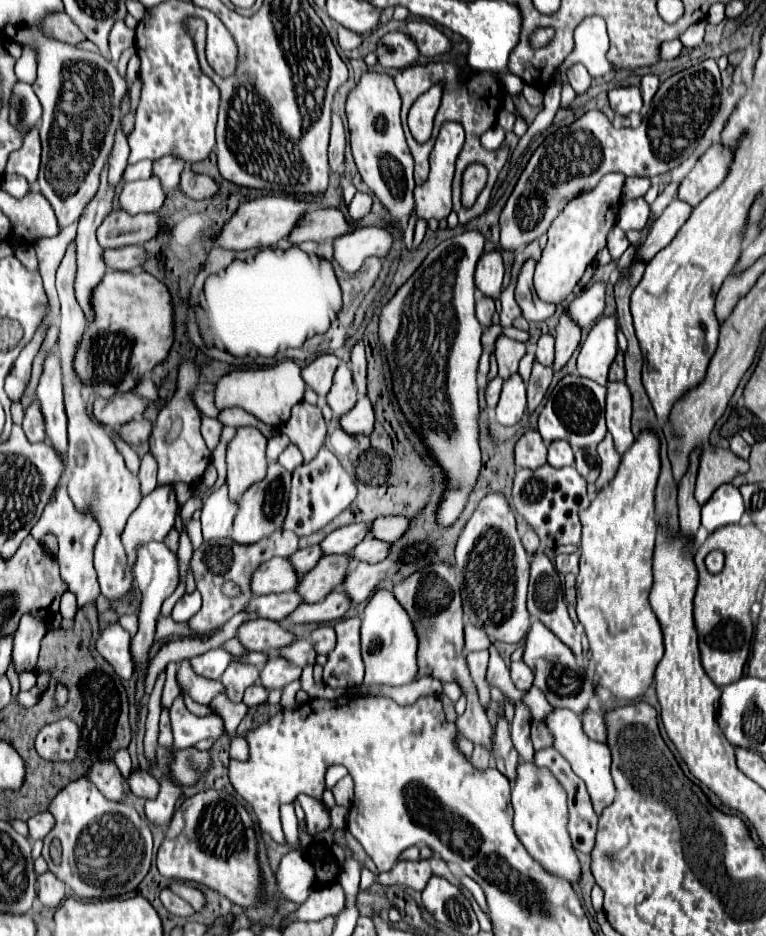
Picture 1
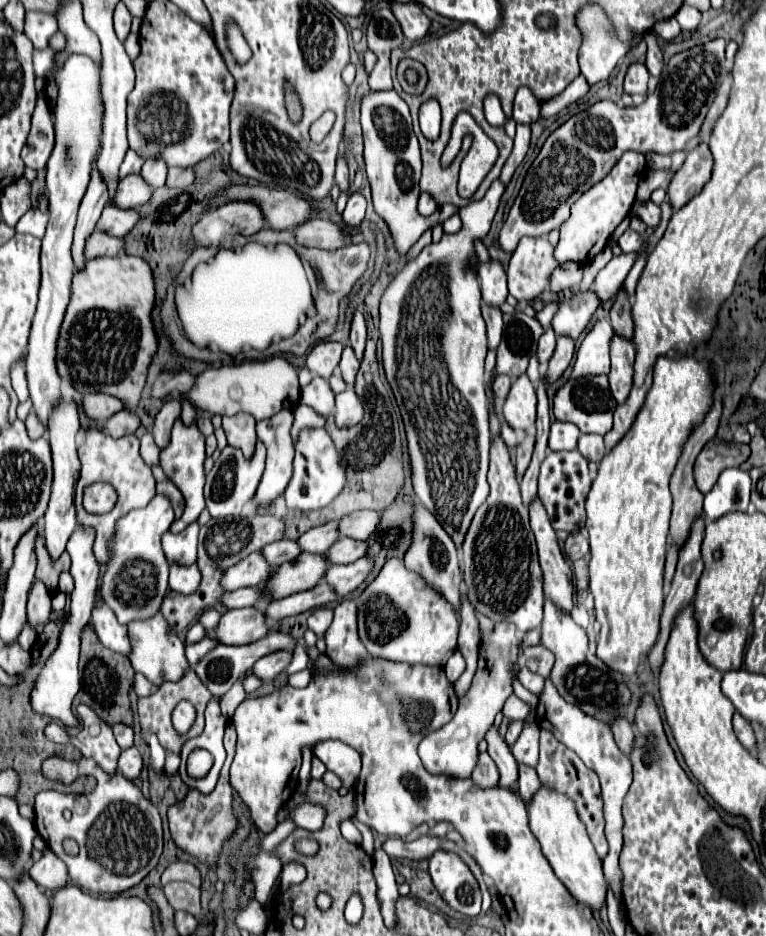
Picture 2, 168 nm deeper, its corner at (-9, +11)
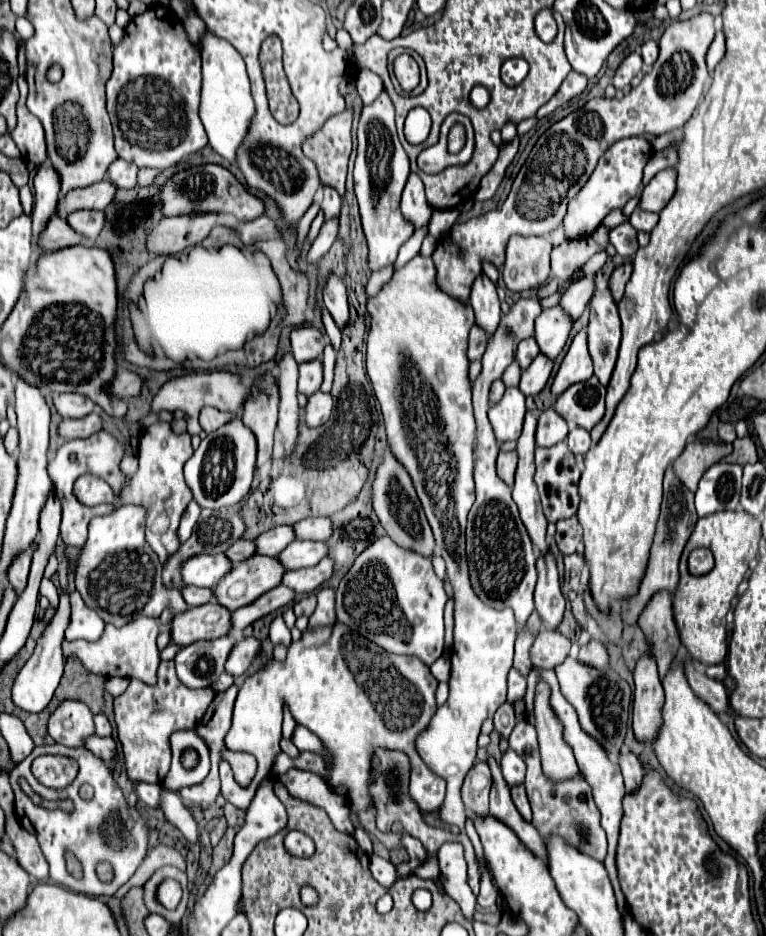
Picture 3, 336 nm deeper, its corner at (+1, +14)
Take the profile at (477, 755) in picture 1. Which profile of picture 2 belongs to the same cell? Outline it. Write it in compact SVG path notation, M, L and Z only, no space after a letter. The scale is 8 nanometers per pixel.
M480 753L478 765L476 765L474 773L472 773L472 781L478 787L494 787L494 785L498 785L498 769L496 769L496 765L490 759L488 753Z

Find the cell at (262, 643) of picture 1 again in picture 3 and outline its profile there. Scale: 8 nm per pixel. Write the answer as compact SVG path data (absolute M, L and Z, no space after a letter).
M208 602L198 608L190 608L176 614L172 620L172 642L178 646L190 646L198 640L214 640L230 634L230 610Z

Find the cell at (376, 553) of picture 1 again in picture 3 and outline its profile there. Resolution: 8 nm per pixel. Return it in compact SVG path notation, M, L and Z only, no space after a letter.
M296 540L282 554L278 554L278 560L288 570L298 570L298 568L306 568L306 566L316 566L316 562L320 562L326 556L328 556L326 542Z

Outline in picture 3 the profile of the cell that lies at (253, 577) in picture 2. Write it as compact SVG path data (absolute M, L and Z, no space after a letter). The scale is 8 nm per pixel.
M200 554L190 558L182 568L182 580L188 586L214 588L230 570L232 562L224 554Z

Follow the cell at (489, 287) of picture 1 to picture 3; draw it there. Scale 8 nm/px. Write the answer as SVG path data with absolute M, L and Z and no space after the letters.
M480 274L470 292L470 304L476 314L476 324L486 330L486 334L492 334L500 322L500 300L496 294L496 284L486 276Z

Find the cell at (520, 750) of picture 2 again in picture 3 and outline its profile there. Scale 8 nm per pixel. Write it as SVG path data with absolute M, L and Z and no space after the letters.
M508 748L508 750L502 754L500 766L502 766L504 780L506 780L510 786L514 786L514 784L518 784L518 782L524 782L526 764L524 764L524 760L522 760L512 748Z

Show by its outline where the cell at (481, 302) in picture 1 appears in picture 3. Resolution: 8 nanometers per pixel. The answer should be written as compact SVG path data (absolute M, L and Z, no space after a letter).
M474 324L472 330L470 330L470 346L468 346L468 358L470 360L480 360L486 352L486 342L488 342L488 336L486 332Z

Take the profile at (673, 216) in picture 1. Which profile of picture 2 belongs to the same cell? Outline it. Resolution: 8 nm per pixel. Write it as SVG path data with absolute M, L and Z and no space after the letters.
M622 253L622 255L614 257L614 259L596 275L596 279L594 279L594 293L596 293L596 297L600 299L600 303L606 303L610 297L614 297L614 295L620 291L624 279L626 279L626 275L628 275L628 271L630 271L632 265L634 265L636 255L638 255L638 253Z

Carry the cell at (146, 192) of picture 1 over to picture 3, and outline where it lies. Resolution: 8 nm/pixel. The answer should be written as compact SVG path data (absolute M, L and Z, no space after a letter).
M108 178L98 182L96 186L88 186L88 188L80 188L80 190L72 190L64 200L60 198L58 208L62 208L64 212L74 212L74 210L104 210L110 200L114 200L116 194L116 186L114 182L110 182Z

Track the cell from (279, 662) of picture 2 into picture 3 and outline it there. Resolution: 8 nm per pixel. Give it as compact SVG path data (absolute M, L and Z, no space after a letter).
M256 638L240 640L234 646L234 650L226 662L226 672L230 672L234 678L242 676L248 670L248 666L252 664L252 660L256 658L256 654L260 652L260 648L262 648L262 642Z

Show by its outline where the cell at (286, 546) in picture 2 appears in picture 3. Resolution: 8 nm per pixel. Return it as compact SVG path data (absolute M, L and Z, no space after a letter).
M242 538L242 540L234 542L234 544L226 550L226 556L228 556L232 562L244 562L246 558L254 556L254 542Z

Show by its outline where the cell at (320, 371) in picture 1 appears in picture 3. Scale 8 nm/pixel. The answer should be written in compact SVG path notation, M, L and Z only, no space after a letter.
M298 328L292 332L292 354L298 364L322 358L326 336L318 328Z

